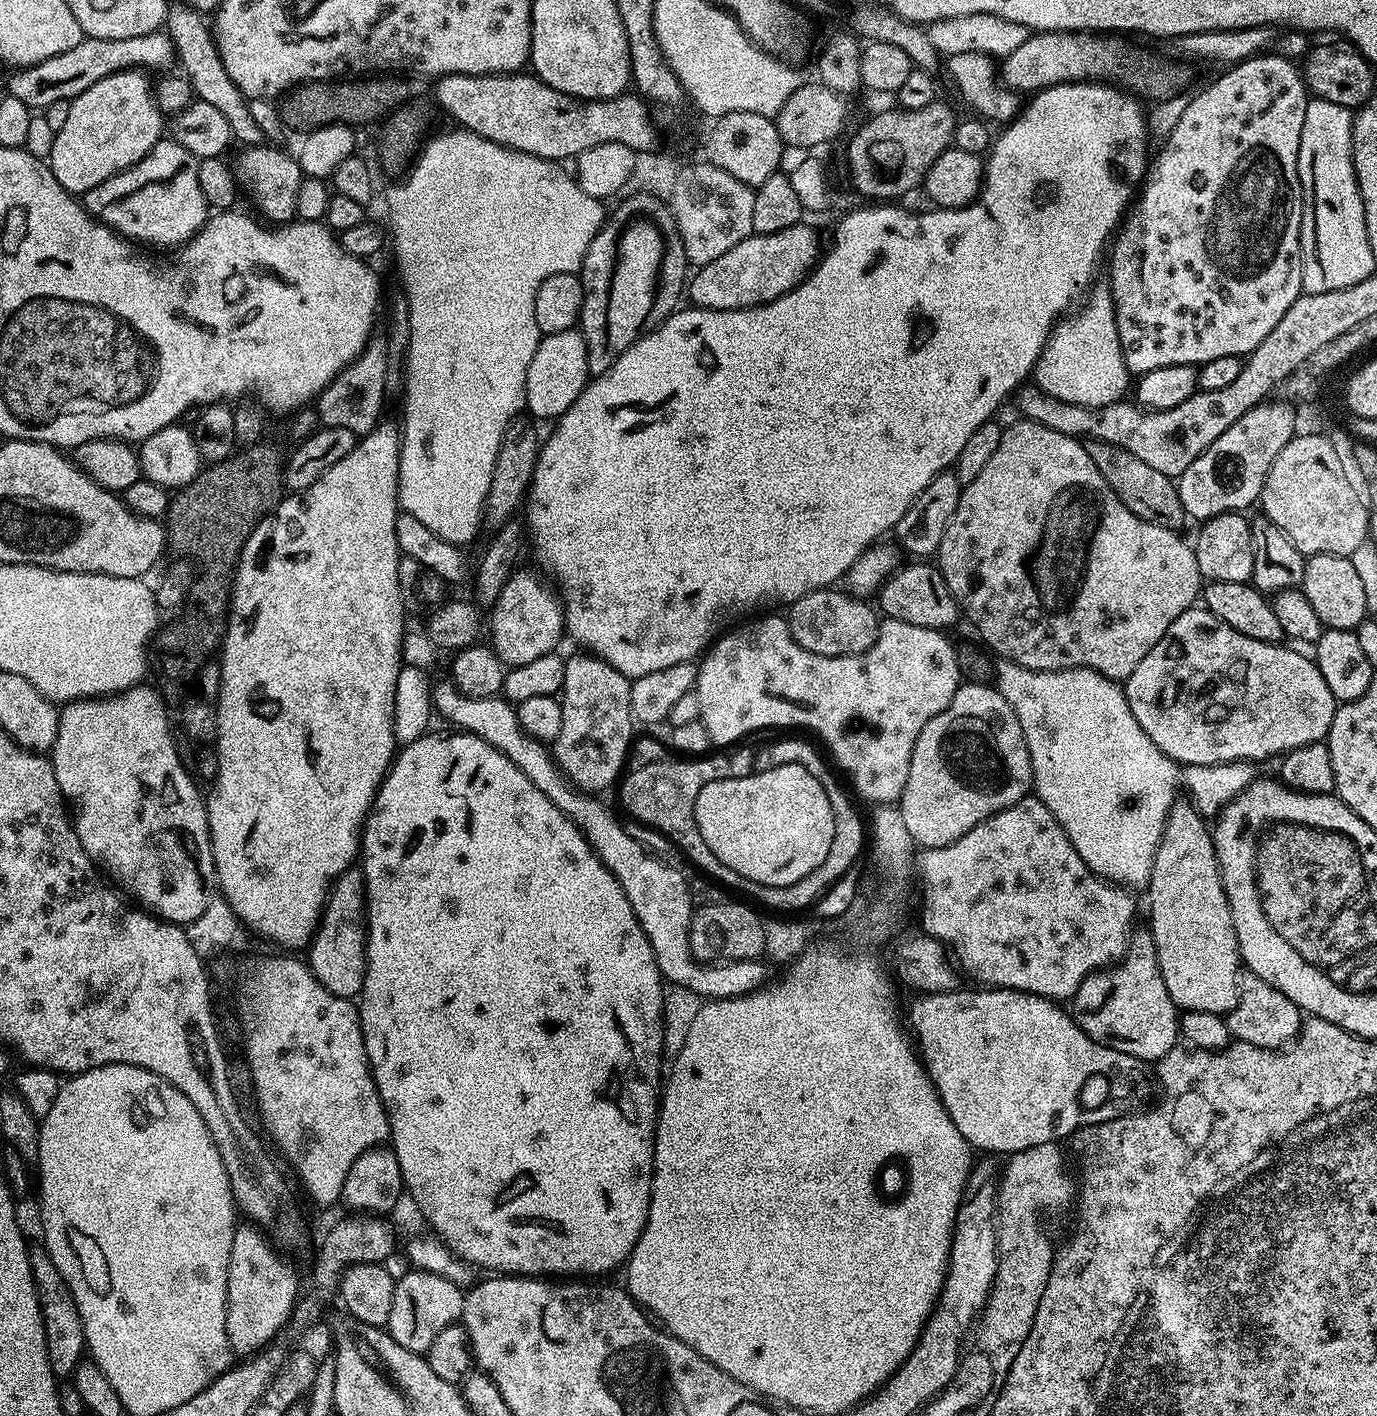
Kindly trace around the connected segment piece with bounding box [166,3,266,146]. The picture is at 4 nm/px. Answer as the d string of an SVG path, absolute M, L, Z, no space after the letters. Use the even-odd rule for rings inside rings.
M173 3L168 10L168 19L166 21L166 31L171 38L172 44L176 48L178 64L183 75L188 77L192 84L192 91L202 103L210 103L219 111L229 122L233 137L244 146L260 146L265 143L266 137L262 130L254 122L254 114L250 114L248 109L249 101L243 92L236 90L236 84L226 74L226 66L220 57L220 49L217 48L214 39L214 32L211 27L203 24L201 13L187 3Z

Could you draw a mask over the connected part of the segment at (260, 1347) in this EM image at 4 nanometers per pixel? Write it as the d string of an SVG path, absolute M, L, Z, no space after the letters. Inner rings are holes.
M244 1222L237 1227L234 1242L230 1246L230 1266L228 1267L228 1305L226 1306L226 1338L237 1357L247 1358L264 1351L284 1327L289 1327L292 1313L298 1303L296 1291L300 1280L296 1272L279 1256L273 1241L257 1225Z

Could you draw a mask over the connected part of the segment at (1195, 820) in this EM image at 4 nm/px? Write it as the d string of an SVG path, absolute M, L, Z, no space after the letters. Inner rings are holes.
M1178 798L1172 804L1163 824L1162 838L1159 839L1146 885L1148 916L1152 919L1150 931L1158 958L1158 970L1162 970L1162 982L1166 982L1166 990L1177 1009L1224 1016L1240 1003L1238 981L1242 975L1242 961L1232 907L1222 886L1218 858L1209 825L1206 824L1205 817L1200 815L1196 805L1189 799Z

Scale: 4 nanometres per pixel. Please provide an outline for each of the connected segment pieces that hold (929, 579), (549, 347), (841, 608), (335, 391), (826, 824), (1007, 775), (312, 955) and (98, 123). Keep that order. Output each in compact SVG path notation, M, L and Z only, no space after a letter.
M908 562L897 567L896 571L885 580L878 593L878 608L889 620L901 620L910 622L910 626L926 626L937 630L948 630L948 627L957 619L961 619L962 613L954 594L950 594L950 586L942 578L939 567L928 562Z
M571 328L565 332L544 336L538 350L534 350L534 358L530 362L530 370L526 374L524 402L527 411L532 411L531 415L537 421L555 421L579 398L589 379L588 351L583 332Z
M835 587L820 588L817 592L811 592L794 601L786 612L790 634L794 634L794 642L798 642L798 646L802 646L814 654L822 654L823 656L862 654L866 650L870 650L870 646L874 646L876 641L876 635L880 629L877 609L873 605L872 609L868 605L871 603L867 599L857 598L844 590L841 590L841 592L836 591Z
M384 334L373 335L372 339L360 352L360 357L336 375L320 393L314 408L318 413L318 420L325 428L350 430L357 438L374 430L380 423L384 412L384 398L386 398L386 344Z
M782 765L750 776L715 780L702 786L694 806L694 818L706 846L714 850L714 858L718 858L722 866L730 866L734 874L742 874L742 878L762 886L781 888L797 884L818 870L822 862L826 862L826 854L830 854L830 846L834 842L832 797L822 782L810 774L810 770L804 770L798 765Z
M964 682L950 706L922 726L898 807L913 845L937 848L958 842L986 818L1013 808L1033 788L1030 750L1010 702L991 683Z
M359 867L347 868L328 889L328 899L320 914L316 933L306 949L306 963L314 978L343 1000L359 997L364 988L364 975L368 961L366 935L366 901L364 899L364 873Z
M144 70L110 74L71 100L70 115L62 130L56 132L54 150L46 161L66 191L83 194L94 190L106 178L146 158L165 135L166 117L156 105L154 84L148 76Z

